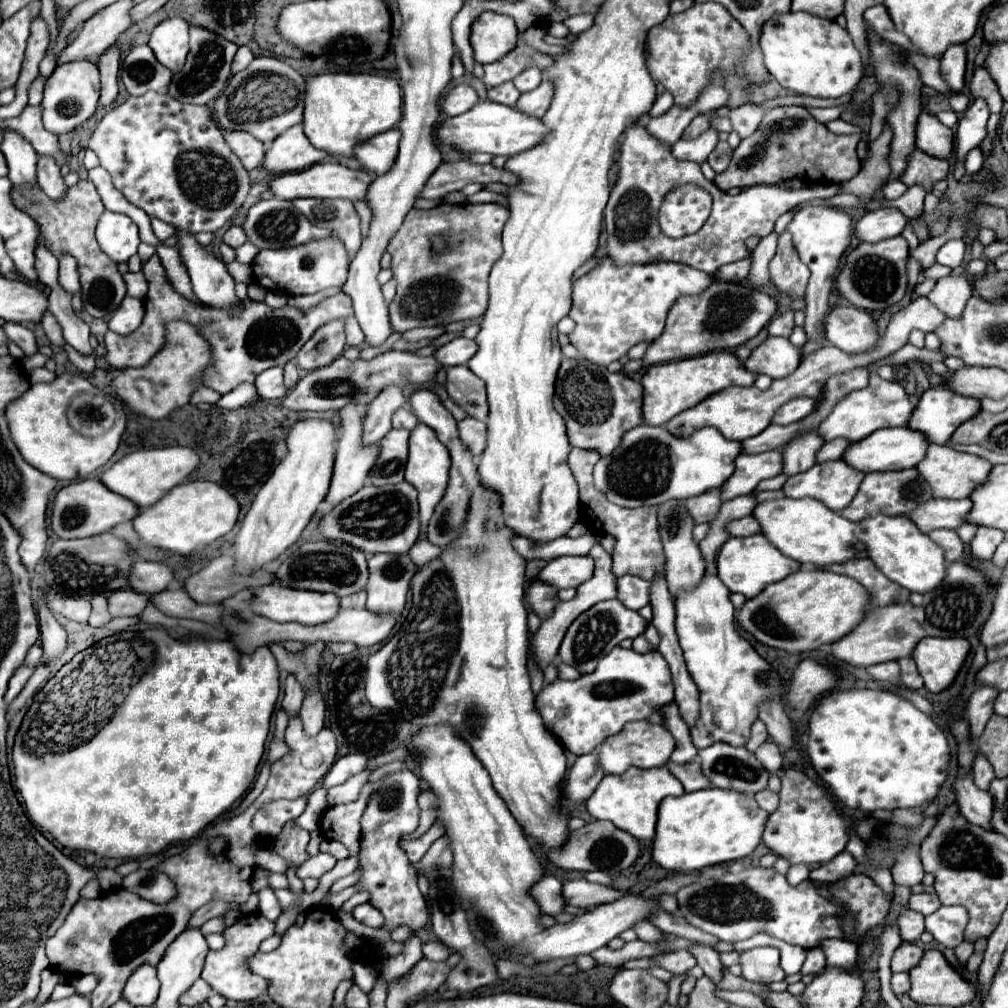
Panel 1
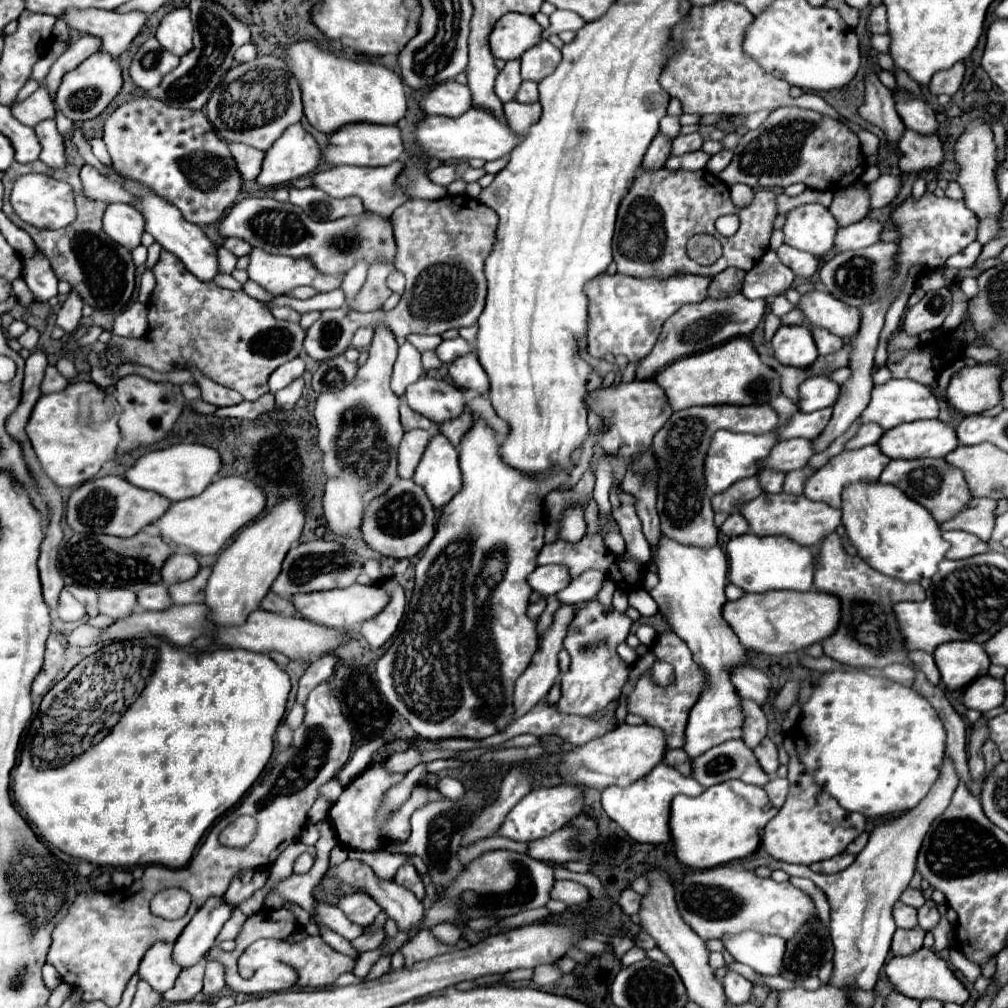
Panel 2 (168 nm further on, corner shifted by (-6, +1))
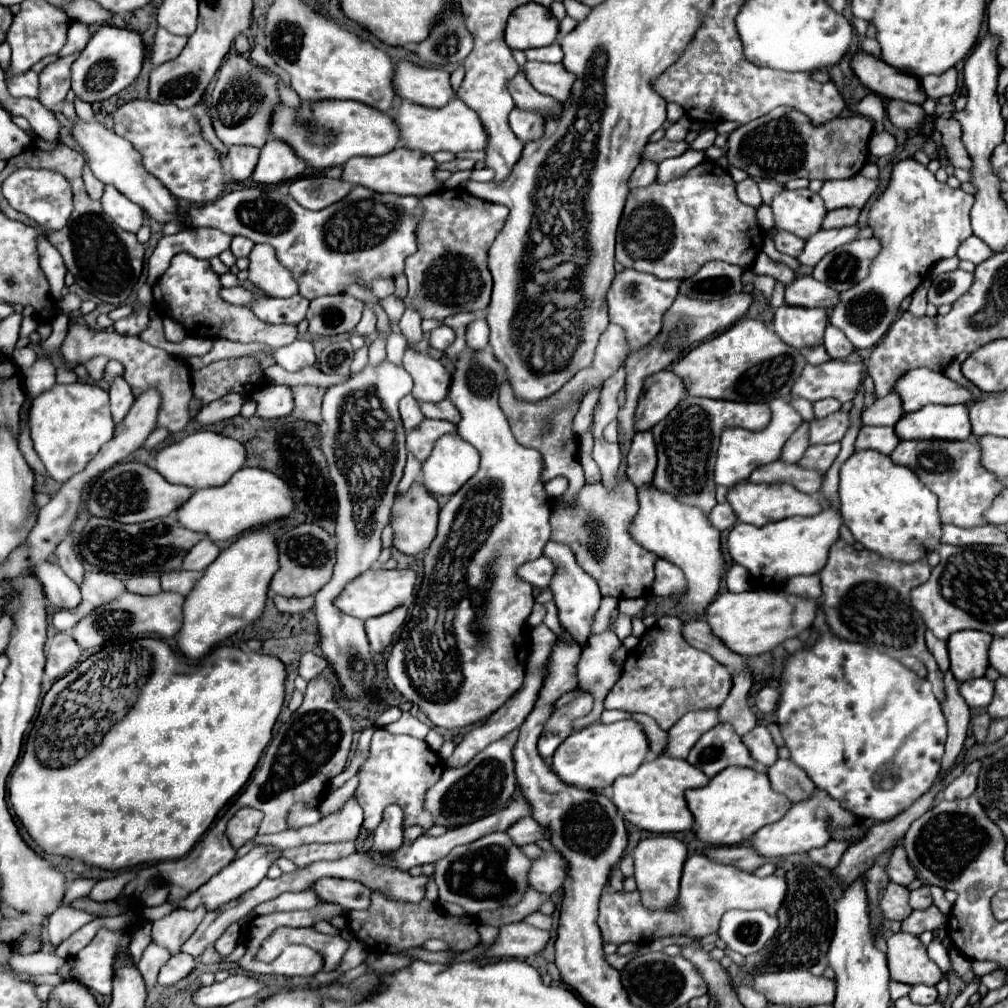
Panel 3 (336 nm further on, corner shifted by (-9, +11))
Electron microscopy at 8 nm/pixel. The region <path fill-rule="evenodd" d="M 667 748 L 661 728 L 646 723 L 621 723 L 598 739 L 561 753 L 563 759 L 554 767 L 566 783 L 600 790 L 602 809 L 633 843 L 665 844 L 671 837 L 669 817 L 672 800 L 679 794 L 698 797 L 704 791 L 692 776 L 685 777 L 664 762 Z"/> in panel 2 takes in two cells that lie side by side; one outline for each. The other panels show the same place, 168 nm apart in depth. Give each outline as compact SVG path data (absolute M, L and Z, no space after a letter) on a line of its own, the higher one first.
M621 723L616 729L608 731L598 739L593 739L582 747L572 748L570 752L561 753L563 759L554 767L566 783L593 787L600 791L608 786L627 787L664 762L667 748L665 734L661 728L646 723Z
M662 762L642 779L627 787L608 786L601 791L602 809L635 844L665 844L670 842L669 817L671 802L676 795L698 797L704 788L693 777L685 777L673 767Z

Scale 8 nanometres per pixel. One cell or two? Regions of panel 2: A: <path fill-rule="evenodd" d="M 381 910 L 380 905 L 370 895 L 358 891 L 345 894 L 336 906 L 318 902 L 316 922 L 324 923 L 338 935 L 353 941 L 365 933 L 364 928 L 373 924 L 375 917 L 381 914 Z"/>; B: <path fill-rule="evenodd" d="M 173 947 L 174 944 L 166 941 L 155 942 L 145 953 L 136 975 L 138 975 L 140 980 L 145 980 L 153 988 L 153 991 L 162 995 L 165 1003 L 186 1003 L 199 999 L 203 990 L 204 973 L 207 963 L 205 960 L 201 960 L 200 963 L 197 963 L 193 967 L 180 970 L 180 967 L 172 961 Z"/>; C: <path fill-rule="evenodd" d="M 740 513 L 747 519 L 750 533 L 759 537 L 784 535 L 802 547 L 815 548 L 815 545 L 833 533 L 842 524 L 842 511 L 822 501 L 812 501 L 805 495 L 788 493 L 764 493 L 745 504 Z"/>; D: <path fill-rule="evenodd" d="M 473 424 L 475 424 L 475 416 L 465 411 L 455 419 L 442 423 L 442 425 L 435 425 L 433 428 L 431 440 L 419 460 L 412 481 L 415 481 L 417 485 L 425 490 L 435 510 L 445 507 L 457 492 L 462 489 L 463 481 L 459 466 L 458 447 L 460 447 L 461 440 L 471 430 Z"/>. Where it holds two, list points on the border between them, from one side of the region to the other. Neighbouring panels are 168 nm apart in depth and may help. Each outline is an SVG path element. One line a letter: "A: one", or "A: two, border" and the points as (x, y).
A: two, border (336, 906), (353, 922), (364, 927)
B: two, border (180, 970), (175, 982), (162, 996)
C: one
D: two, border (433, 431), (440, 432), (457, 448)

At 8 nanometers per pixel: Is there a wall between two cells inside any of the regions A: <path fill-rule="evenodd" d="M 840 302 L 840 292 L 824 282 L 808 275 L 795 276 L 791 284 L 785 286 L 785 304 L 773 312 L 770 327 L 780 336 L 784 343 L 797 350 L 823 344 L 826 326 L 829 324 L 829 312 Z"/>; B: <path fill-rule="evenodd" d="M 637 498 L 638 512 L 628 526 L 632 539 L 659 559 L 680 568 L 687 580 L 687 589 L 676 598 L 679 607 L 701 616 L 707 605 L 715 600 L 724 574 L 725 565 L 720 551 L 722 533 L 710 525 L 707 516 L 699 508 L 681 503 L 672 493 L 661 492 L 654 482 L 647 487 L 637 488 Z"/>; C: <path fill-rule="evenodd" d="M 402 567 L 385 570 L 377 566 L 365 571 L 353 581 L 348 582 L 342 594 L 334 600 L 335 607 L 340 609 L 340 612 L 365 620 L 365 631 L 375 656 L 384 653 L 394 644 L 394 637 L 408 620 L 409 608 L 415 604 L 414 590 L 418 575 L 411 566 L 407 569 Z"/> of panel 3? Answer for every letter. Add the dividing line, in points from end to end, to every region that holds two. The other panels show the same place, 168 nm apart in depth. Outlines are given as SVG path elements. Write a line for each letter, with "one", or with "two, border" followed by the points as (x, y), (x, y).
A: two, border (785, 304), (799, 307), (825, 307), (829, 311)
B: one
C: two, border (409, 607), (406, 605), (397, 606), (390, 612), (371, 616), (365, 620)

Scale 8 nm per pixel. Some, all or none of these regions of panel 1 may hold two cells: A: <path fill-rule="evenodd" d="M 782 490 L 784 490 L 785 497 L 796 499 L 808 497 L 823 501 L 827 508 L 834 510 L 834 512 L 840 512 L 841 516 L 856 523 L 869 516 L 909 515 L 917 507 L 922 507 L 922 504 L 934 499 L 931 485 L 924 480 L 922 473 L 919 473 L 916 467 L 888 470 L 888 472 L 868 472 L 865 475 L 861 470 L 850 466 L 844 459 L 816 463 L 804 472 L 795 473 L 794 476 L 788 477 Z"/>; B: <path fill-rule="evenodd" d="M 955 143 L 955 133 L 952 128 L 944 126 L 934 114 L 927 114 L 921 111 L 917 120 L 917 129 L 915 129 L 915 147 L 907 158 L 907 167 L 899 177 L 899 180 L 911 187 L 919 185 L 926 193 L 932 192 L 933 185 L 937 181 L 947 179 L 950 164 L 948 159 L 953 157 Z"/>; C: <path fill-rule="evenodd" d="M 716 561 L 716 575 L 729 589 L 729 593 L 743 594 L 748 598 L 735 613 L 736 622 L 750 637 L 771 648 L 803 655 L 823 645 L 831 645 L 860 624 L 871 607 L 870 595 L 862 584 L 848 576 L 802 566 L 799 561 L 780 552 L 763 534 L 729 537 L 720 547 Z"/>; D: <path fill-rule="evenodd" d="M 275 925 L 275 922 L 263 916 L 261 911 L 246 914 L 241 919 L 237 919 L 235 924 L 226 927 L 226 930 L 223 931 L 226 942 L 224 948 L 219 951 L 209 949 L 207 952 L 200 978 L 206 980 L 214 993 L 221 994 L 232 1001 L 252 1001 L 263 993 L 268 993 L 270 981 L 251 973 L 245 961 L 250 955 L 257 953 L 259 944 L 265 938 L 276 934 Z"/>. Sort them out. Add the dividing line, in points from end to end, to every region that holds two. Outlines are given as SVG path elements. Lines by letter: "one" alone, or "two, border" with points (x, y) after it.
A: two, border (866, 475), (860, 482), (851, 502), (839, 511)
B: two, border (916, 148), (918, 147), (930, 155), (947, 160)
C: two, border (803, 566), (779, 581), (768, 583), (748, 599)
D: one

